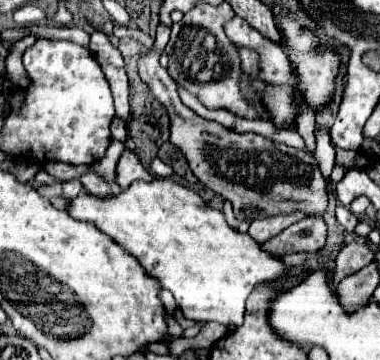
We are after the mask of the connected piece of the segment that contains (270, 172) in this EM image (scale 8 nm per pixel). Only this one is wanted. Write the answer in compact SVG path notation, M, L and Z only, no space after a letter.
M158 24L156 30L156 42L154 48L148 50L146 54L140 54L138 58L138 72L144 84L148 84L150 92L154 94L154 98L164 106L164 110L170 116L170 142L184 154L184 158L188 160L190 170L194 172L194 176L212 192L220 194L222 198L228 198L234 206L234 214L240 222L252 222L254 218L266 218L266 216L276 216L276 214L292 214L292 212L306 212L308 216L322 216L326 212L328 206L328 192L326 192L326 184L324 178L318 170L316 160L302 152L302 150L294 150L282 144L274 144L272 140L260 136L260 134L238 134L232 132L224 126L220 126L218 122L212 120L204 120L200 118L194 110L190 110L188 106L182 104L178 90L176 90L176 82L168 76L166 68L160 64L160 54L164 52L164 46L170 38L170 28L166 28L164 24Z

